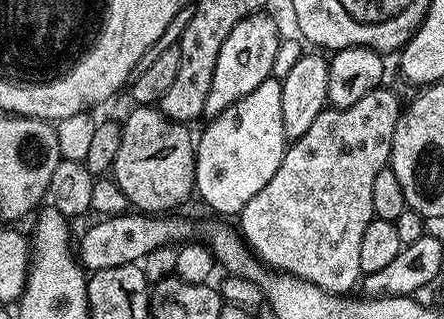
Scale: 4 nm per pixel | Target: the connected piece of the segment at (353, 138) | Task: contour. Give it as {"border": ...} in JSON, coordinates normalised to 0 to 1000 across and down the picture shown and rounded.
{"border":[[[860,282],[831,285],[802,317],[802,329],[784,329],[784,342],[773,348],[723,348],[712,379],[703,379],[694,417],[646,464],[613,567],[604,567],[604,580],[595,580],[595,592],[586,592],[586,605],[577,605],[577,618],[568,618],[541,665],[545,743],[610,840],[676,868],[745,918],[795,915],[797,884],[818,859],[811,843],[811,752],[820,746],[820,718],[829,718],[842,687],[838,580],[847,542],[876,514],[901,357],[894,304]]]}

